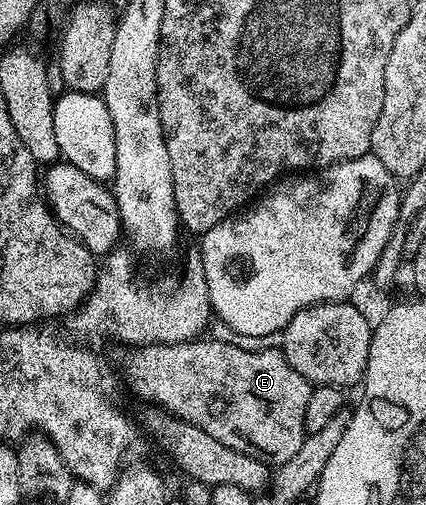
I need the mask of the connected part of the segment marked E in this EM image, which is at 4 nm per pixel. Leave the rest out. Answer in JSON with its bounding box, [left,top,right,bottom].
[122,337,312,465]

